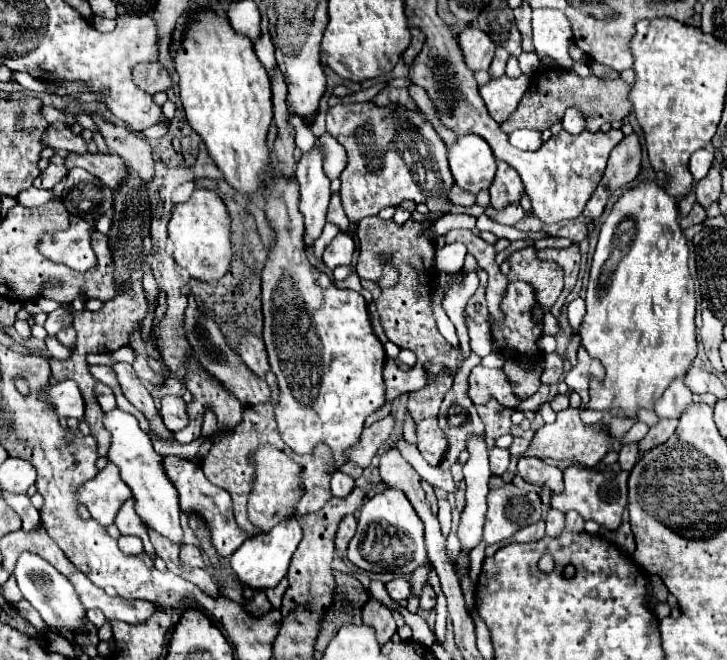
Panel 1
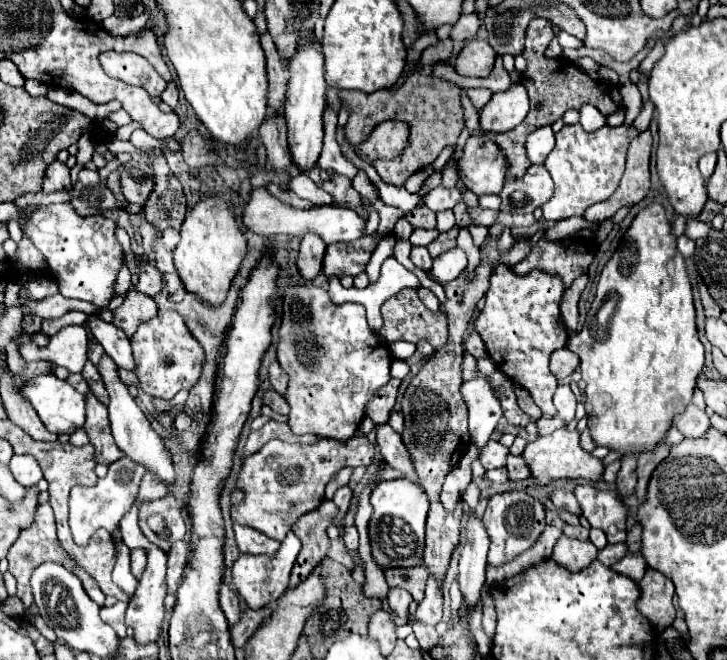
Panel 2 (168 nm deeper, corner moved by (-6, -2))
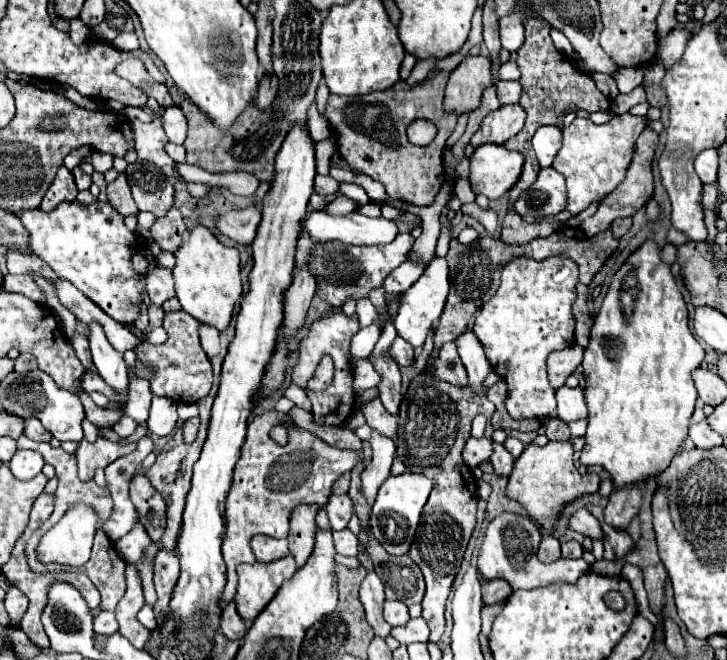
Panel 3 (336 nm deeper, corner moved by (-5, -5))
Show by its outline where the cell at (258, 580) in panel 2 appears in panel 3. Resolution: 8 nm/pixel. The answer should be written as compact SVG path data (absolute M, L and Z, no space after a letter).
M287 555L273 563L253 563L253 565L239 565L239 585L235 595L237 613L241 619L253 621L267 603L275 597L283 581L291 579L297 571L293 555Z

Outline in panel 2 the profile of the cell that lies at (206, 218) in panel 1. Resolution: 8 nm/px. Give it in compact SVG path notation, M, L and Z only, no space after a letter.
M204 198L190 208L190 212L186 214L184 224L180 228L180 242L174 250L174 266L176 266L176 270L180 274L180 280L184 282L184 288L188 292L194 292L194 294L202 296L202 300L210 302L210 304L224 302L226 292L230 288L230 282L236 276L244 256L246 256L246 236L238 228L234 212L230 210L230 206L222 198Z

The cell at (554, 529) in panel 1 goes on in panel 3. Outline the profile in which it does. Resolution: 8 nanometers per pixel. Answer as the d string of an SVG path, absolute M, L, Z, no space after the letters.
M501 513L487 527L483 545L479 549L477 567L485 579L505 579L513 591L543 587L543 585L557 583L557 581L573 583L583 573L589 571L589 565L583 559L565 559L563 557L563 559L559 559L559 563L557 561L551 565L541 563L537 559L539 541L541 541L539 527L531 519L525 519L523 515L515 515L515 513Z

